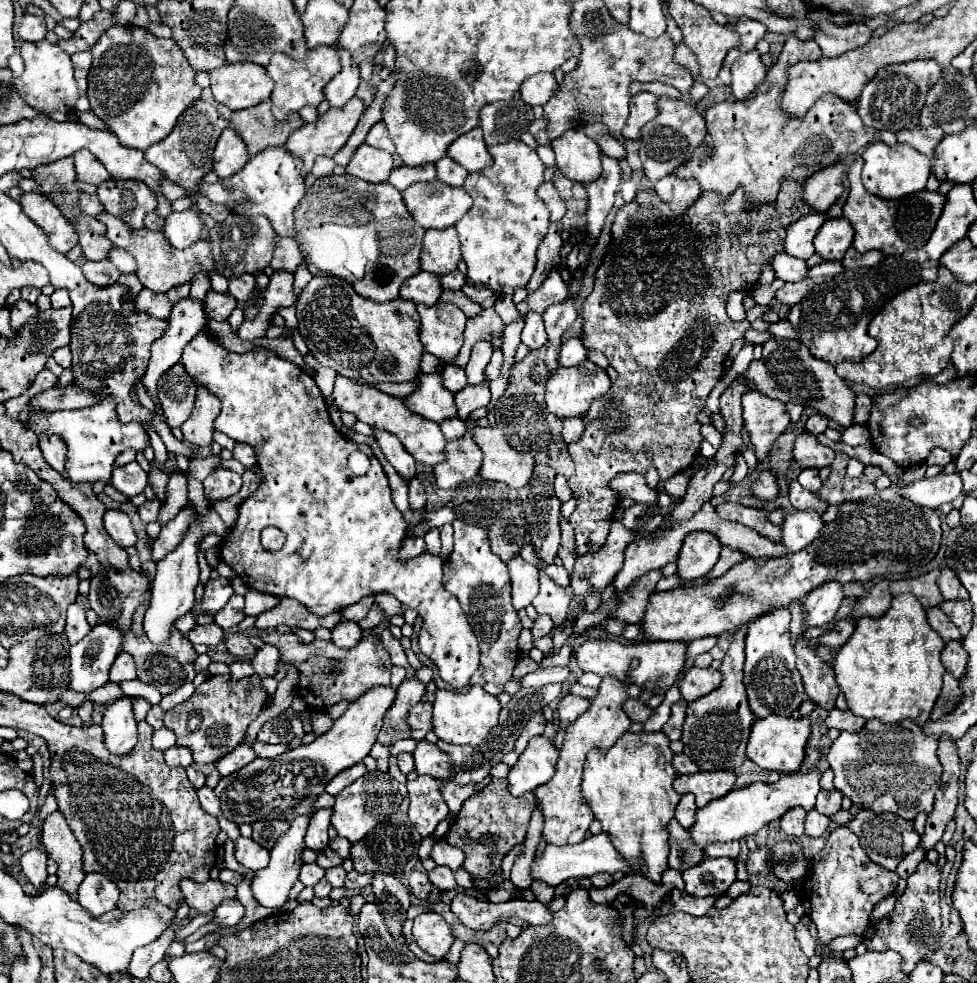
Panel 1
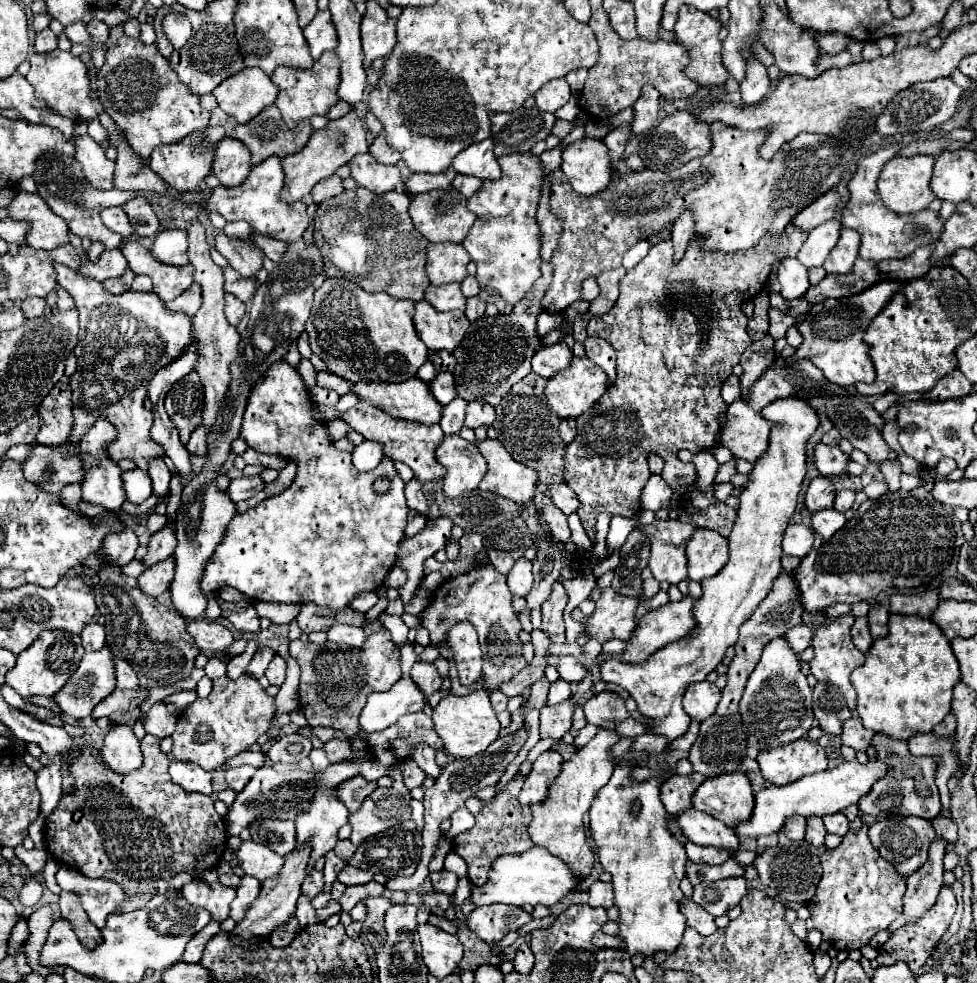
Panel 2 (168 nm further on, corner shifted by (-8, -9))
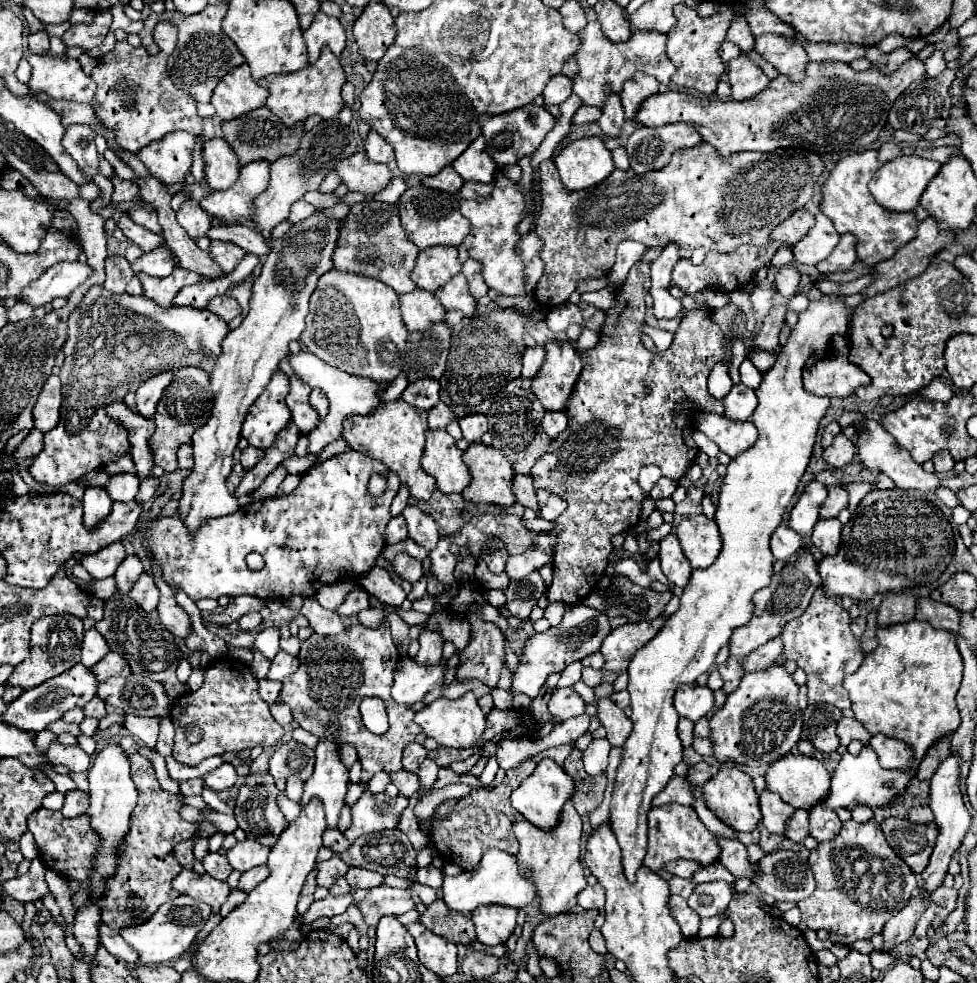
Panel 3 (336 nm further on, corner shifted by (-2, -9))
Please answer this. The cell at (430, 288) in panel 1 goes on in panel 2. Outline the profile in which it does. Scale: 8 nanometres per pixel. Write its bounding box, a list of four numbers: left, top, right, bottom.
[424,284,466,312]

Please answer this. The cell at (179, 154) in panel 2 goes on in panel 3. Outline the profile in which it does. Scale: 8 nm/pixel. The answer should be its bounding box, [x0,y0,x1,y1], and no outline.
[136,132,196,184]

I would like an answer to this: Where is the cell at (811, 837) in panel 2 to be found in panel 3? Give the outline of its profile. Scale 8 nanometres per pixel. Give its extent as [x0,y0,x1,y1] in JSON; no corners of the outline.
[786,810,808,842]

